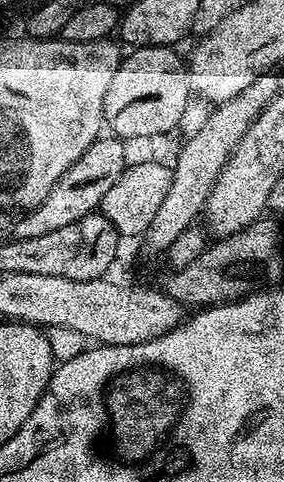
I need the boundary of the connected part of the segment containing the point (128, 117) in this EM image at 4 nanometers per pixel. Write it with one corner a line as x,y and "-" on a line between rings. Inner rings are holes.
139,47
122,58
111,77
105,98
105,118
114,136
122,141
149,139
176,128
191,98
191,76
173,47

